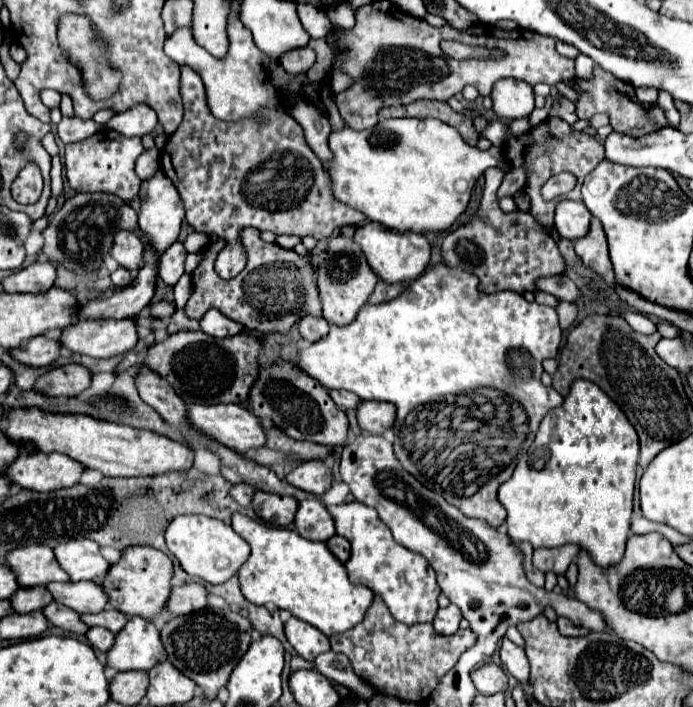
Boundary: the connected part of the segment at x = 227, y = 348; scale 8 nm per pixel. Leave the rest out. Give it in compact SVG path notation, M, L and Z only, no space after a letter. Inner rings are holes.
M178 331L168 335L164 341L154 343L144 355L144 365L160 377L168 379L168 383L186 403L242 405L258 373L258 349L260 343L250 333L238 333L226 339L216 339L202 331Z

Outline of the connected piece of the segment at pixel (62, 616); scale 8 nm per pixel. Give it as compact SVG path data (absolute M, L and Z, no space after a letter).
M52 603L52 605L48 605L48 607L44 609L44 613L46 613L46 619L48 619L52 625L56 625L56 627L60 627L60 629L64 629L64 631L70 631L70 633L76 633L76 635L84 635L84 633L90 629L90 627L80 619L80 615L78 615L74 609L66 607L66 605Z

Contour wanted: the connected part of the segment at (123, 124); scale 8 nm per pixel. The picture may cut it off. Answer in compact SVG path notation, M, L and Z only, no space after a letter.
M138 103L134 107L130 107L128 111L122 111L118 115L114 115L110 121L108 121L108 127L126 135L126 137L132 137L132 135L146 135L154 129L156 125L156 113L152 107L148 107L146 103Z

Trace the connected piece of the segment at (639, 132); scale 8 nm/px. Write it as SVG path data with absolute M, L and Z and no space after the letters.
M596 67L592 81L578 81L578 83L582 89L586 89L586 95L580 95L580 101L576 103L576 113L580 119L590 119L596 113L608 113L614 131L632 137L642 137L646 133L652 133L654 129L662 129L668 125L662 109L656 103L640 103L634 95L632 85L616 81L616 77L610 77L610 73L606 73L604 69Z

